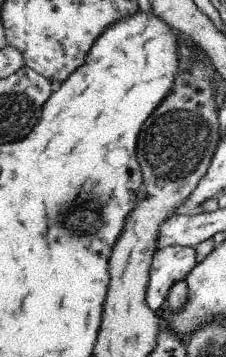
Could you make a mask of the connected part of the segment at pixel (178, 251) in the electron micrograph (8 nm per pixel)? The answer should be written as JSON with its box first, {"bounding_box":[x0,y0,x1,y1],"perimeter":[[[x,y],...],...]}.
{"bounding_box":[145,245,195,311],"perimeter":[[[171,245],[155,251],[145,292],[147,307],[153,311],[159,309],[171,285],[184,280],[195,264],[195,250],[190,247]]]}

